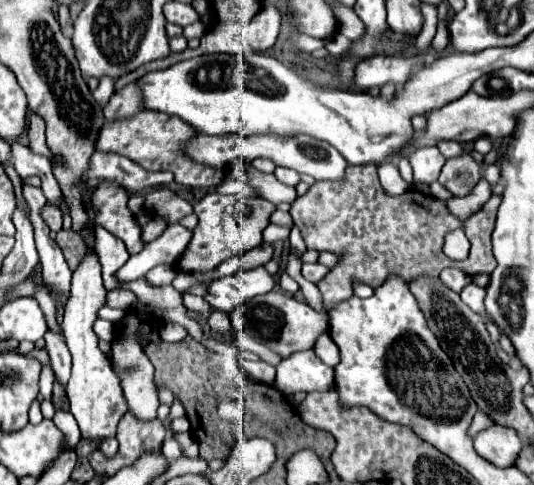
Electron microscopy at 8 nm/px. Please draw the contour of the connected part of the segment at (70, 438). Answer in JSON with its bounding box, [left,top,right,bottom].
[52,411,80,449]

